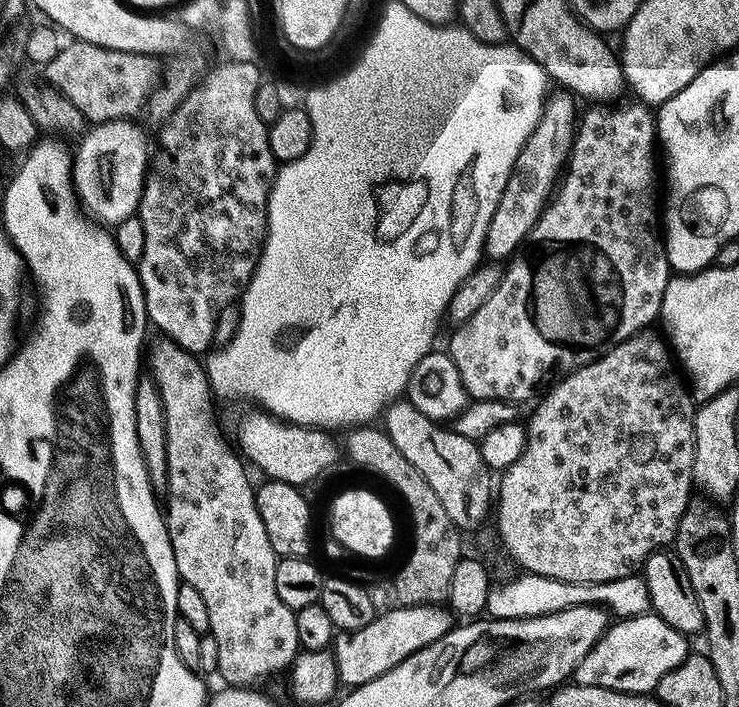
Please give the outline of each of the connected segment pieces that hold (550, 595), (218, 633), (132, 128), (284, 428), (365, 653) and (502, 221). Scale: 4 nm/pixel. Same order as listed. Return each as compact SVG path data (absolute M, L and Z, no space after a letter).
M524 572L520 577L489 591L485 613L495 620L521 620L526 617L560 613L564 609L588 604L604 607L614 614L616 612L615 615L620 618L643 615L651 607L647 585L638 574L616 579L614 582L578 584Z
M160 338L160 341L152 348L152 353L147 353L146 364L152 367L150 376L156 382L156 388L160 391L162 398L162 410L166 410L166 466L168 467L168 508L166 504L166 523L168 525L168 537L174 550L174 562L176 572L180 575L183 583L194 586L198 594L202 594L202 599L206 602L206 610L210 614L210 626L208 632L218 642L218 662L216 672L224 679L223 683L228 686L247 688L259 685L259 680L264 680L267 676L276 676L280 671L291 669L292 661L296 659L297 652L301 651L298 642L298 626L296 625L296 614L294 609L286 606L282 598L278 598L278 586L274 586L274 570L276 569L277 554L270 546L270 538L266 538L266 526L262 526L262 518L258 518L258 506L256 505L256 488L252 480L248 477L249 469L245 461L238 455L237 449L224 441L224 436L220 433L220 424L216 421L216 408L212 405L214 393L212 383L208 380L208 374L203 363L200 364L195 355L187 352L182 346L167 338Z
M131 119L93 123L79 137L80 145L74 148L72 161L72 187L80 207L89 220L100 226L115 226L126 218L137 215L144 193L144 178L150 163L150 146L144 142L144 132Z
M263 410L251 411L237 422L237 441L235 440L235 443L238 445L243 459L253 469L255 469L254 467L261 468L267 479L305 486L312 483L312 480L323 477L324 472L330 471L335 466L336 459L342 456L337 441L335 444L328 437L331 435L323 428L290 424L288 421L280 420L277 416L272 416Z
M412 604L395 607L389 612L381 611L370 622L370 626L362 630L337 635L334 651L341 685L354 689L360 684L386 674L386 670L398 666L398 662L402 662L410 654L430 646L435 640L445 636L454 626L453 613L444 606Z
M556 90L549 95L542 118L530 134L526 146L522 146L510 170L506 190L502 190L502 198L498 198L494 218L490 218L484 239L484 256L487 259L507 261L527 241L529 230L538 222L552 193L556 191L568 162L578 122L578 111L576 112L574 103L575 99L564 90Z

